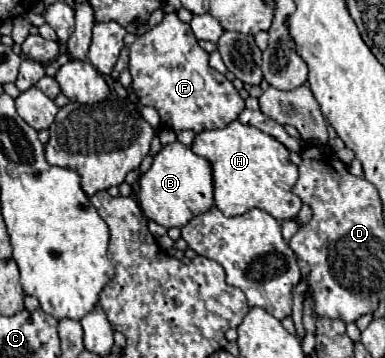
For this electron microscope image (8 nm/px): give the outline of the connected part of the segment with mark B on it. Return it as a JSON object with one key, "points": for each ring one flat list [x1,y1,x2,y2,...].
{"points":[[175,141,165,145,153,159,151,169,139,179,139,205,147,219,169,227,183,227,191,217,213,207,213,169,191,147]]}

